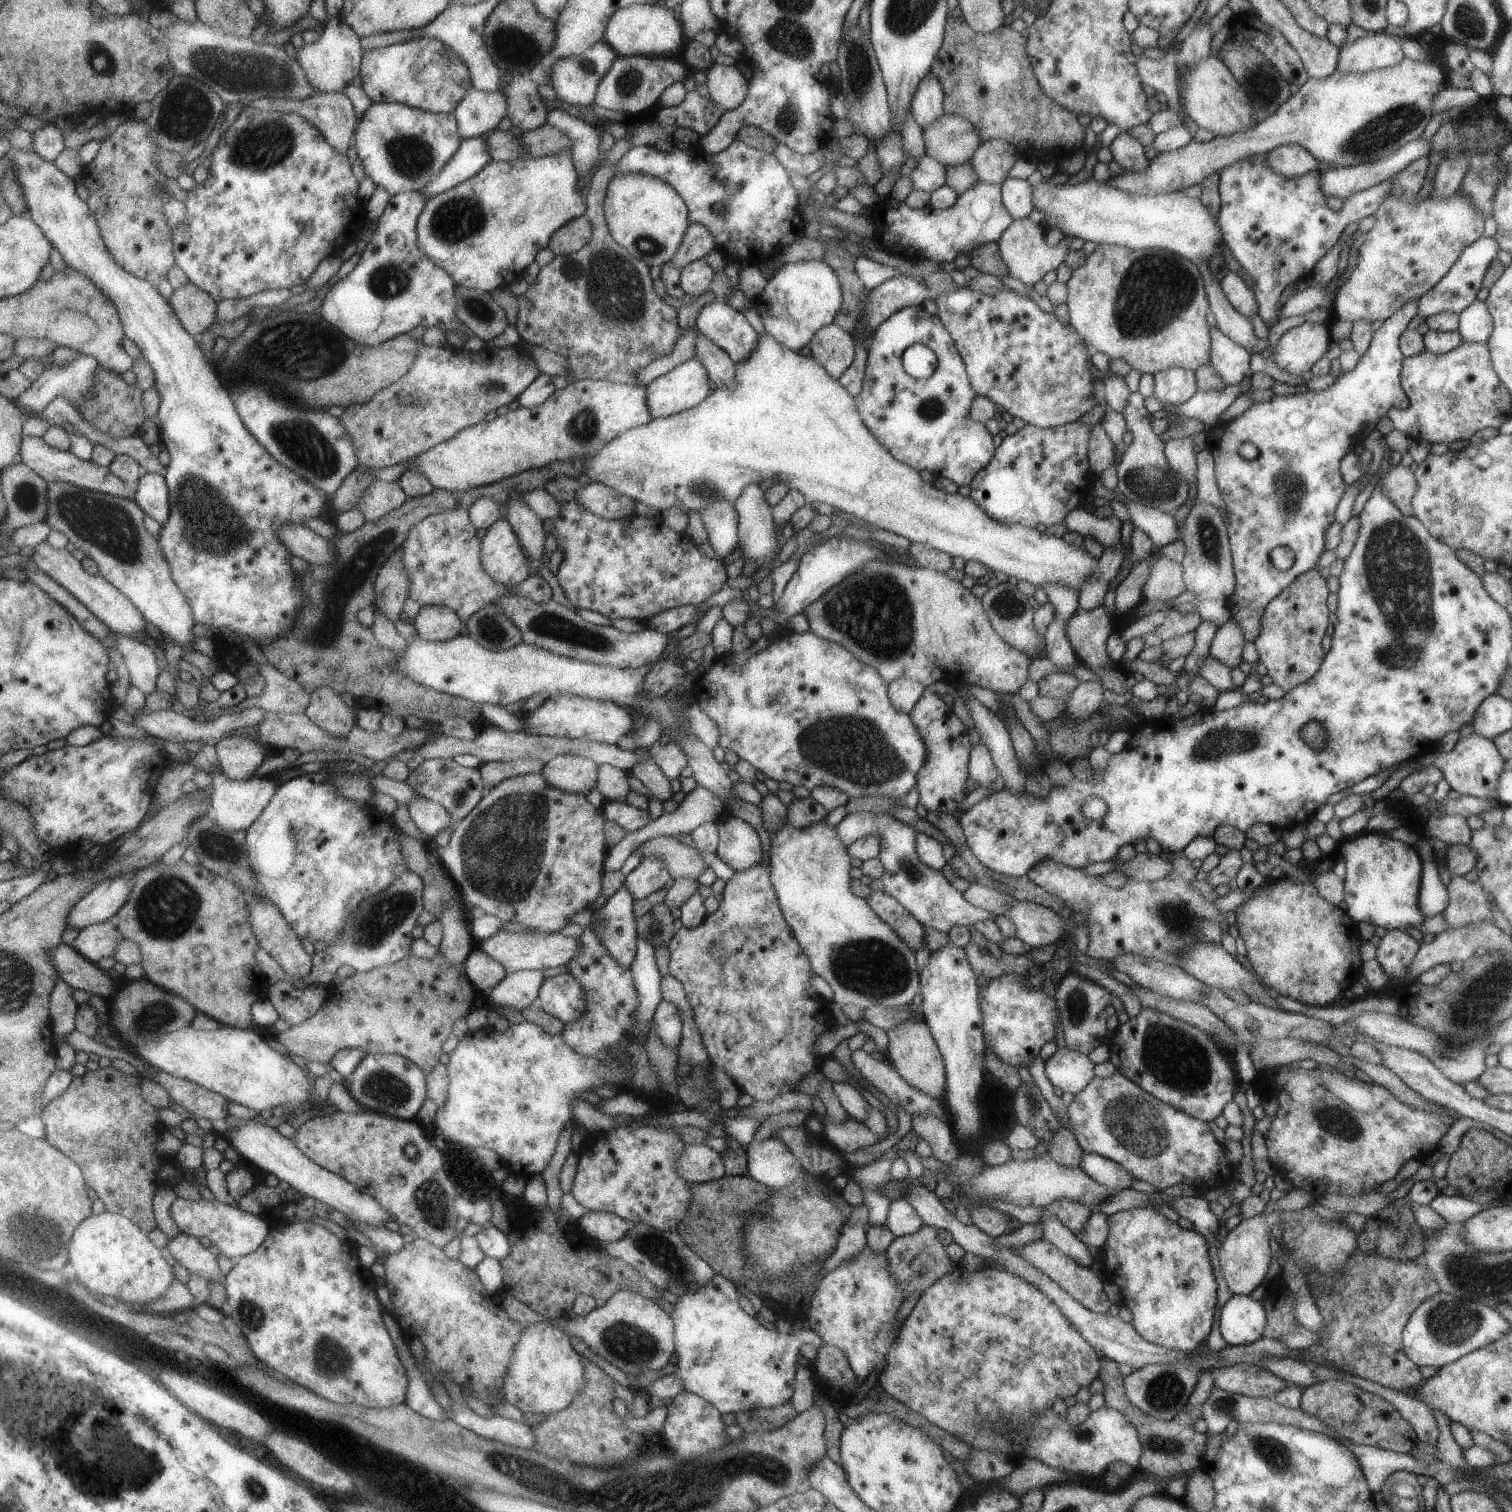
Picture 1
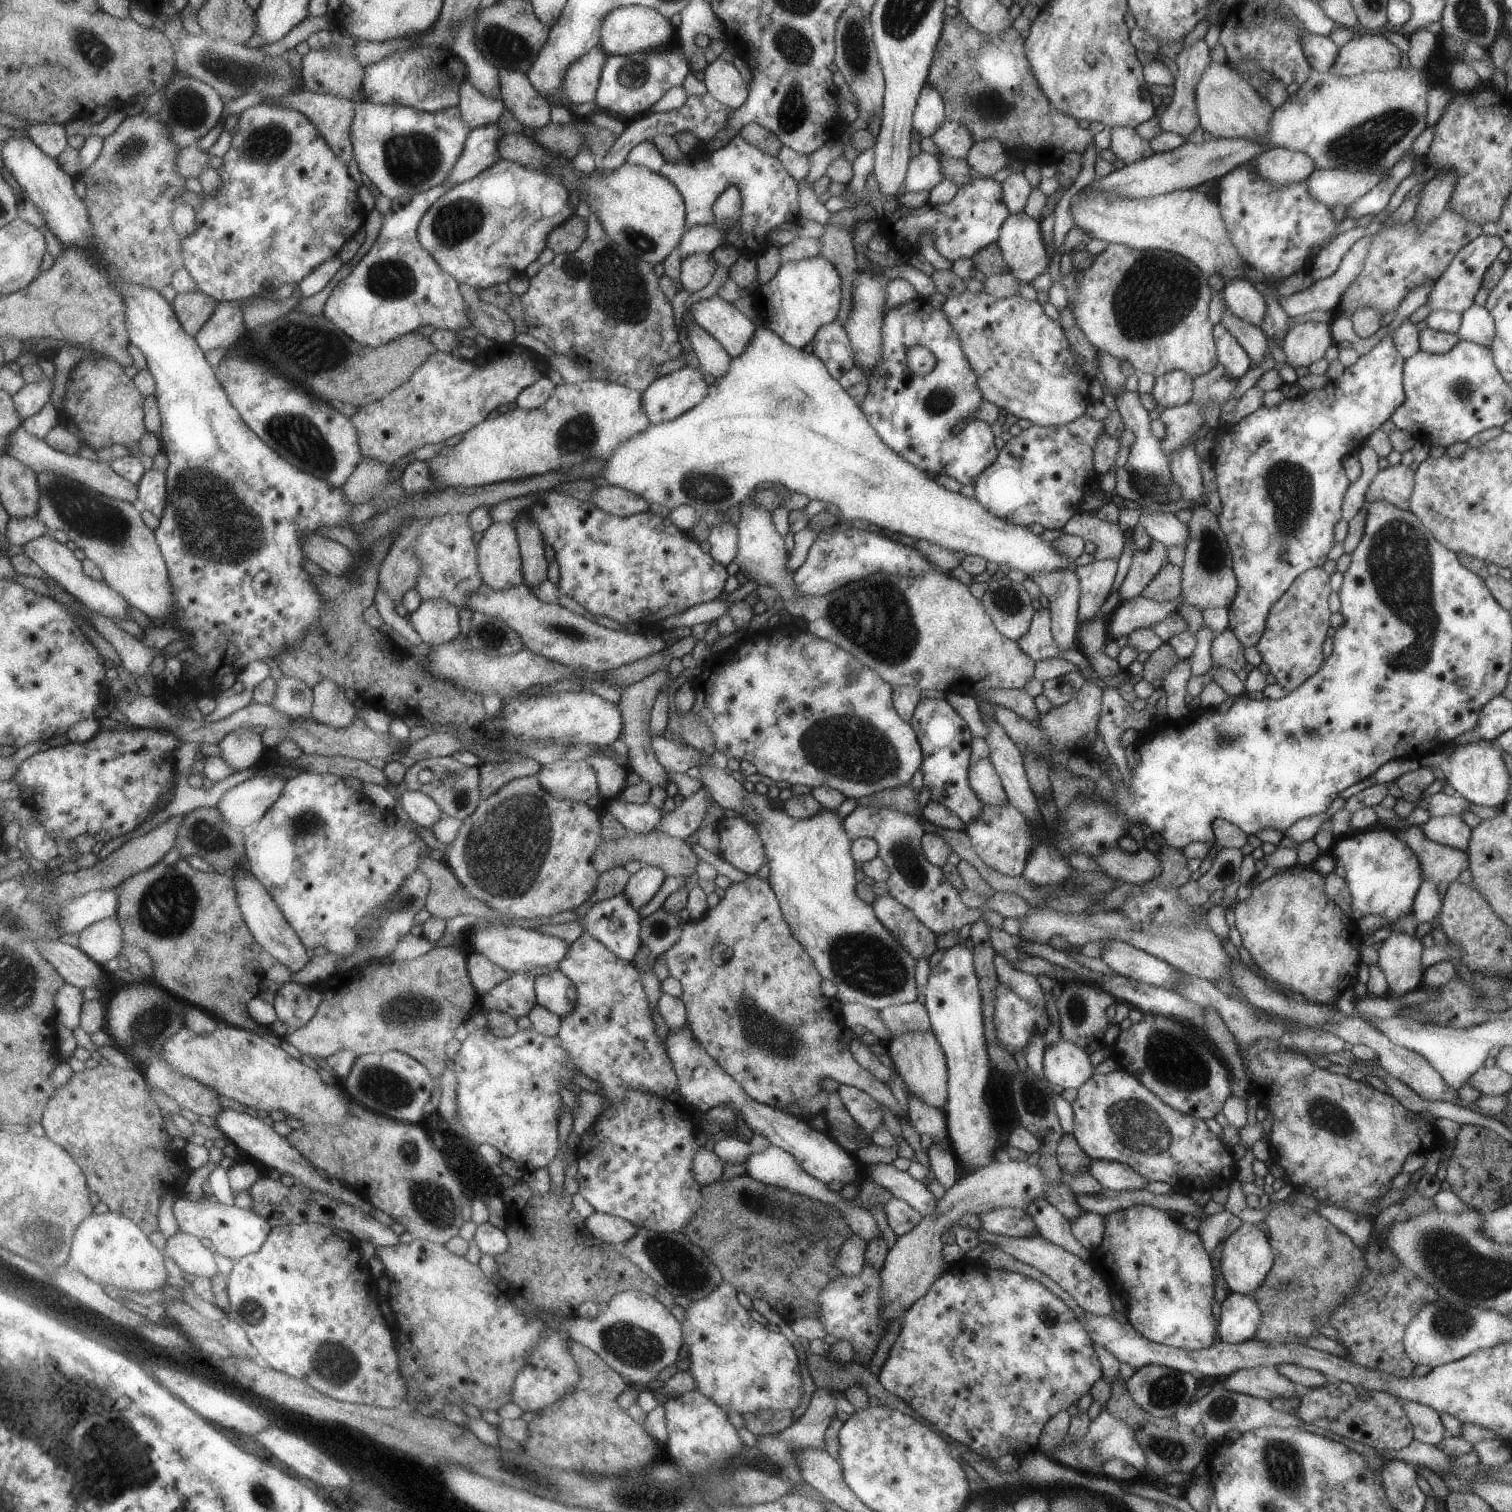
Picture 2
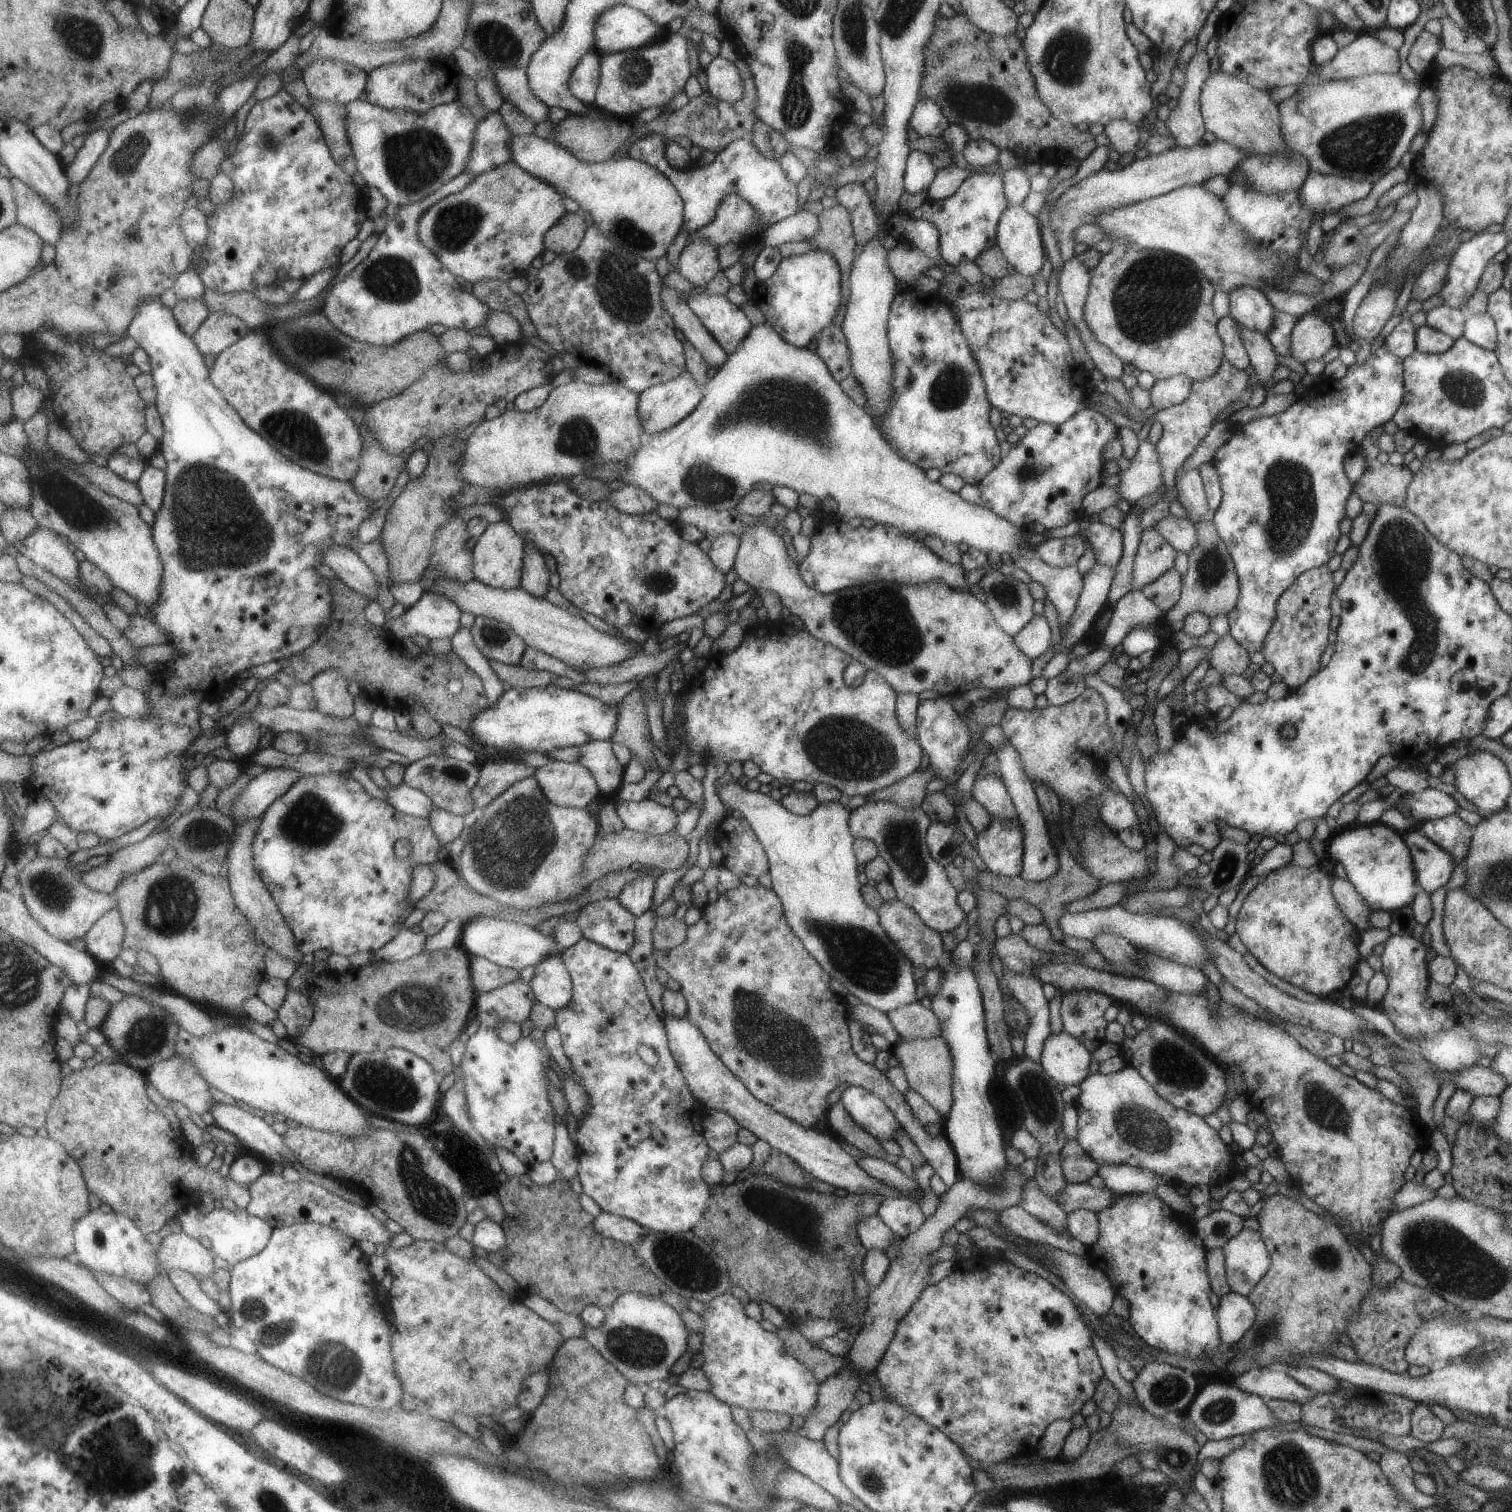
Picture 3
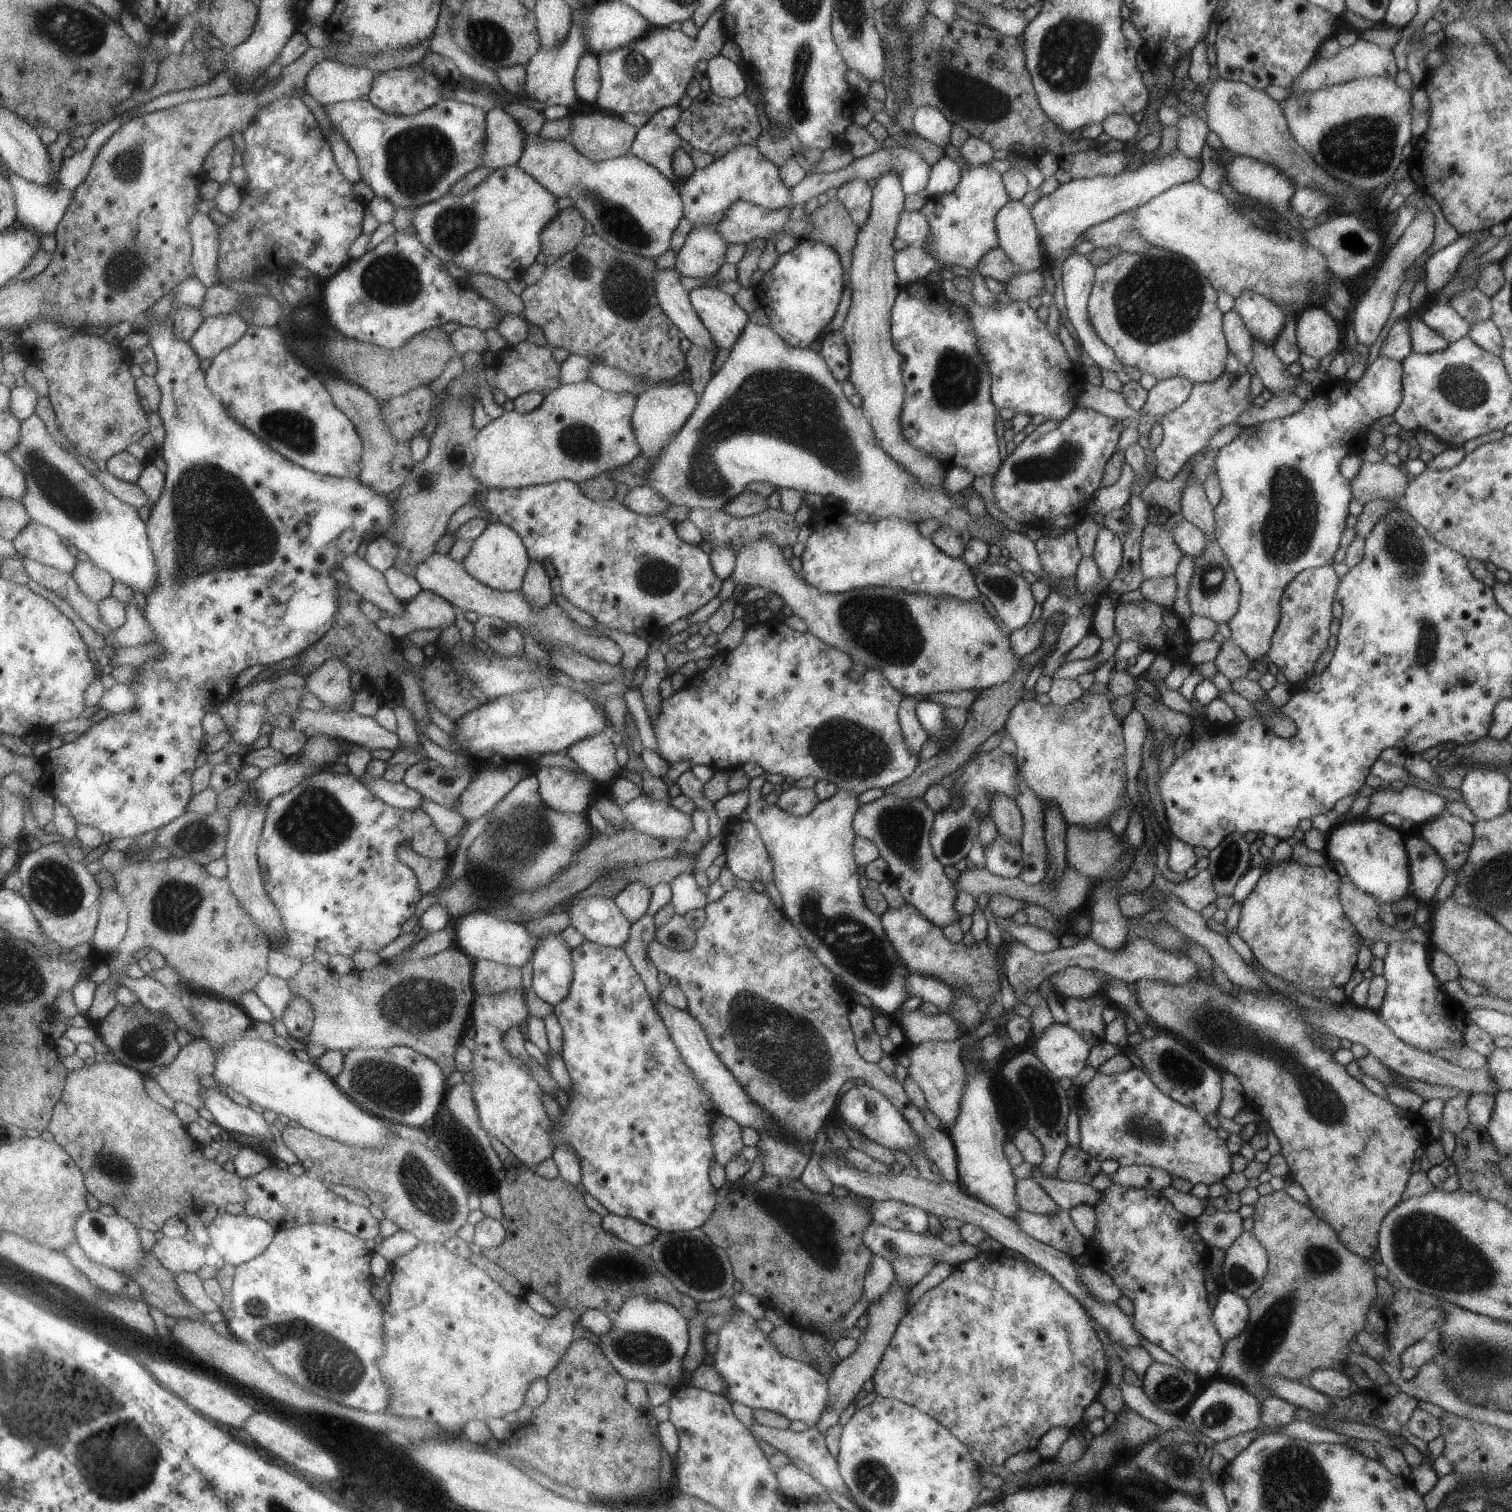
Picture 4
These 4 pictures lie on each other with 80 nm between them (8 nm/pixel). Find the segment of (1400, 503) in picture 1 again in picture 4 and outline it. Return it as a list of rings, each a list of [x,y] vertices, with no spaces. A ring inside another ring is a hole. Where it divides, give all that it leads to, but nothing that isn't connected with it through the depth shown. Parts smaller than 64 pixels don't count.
[[[1387,461],[1380,464],[1363,462],[1358,476],[1354,476],[1352,497],[1362,505],[1372,500],[1390,500],[1399,506],[1410,482],[1408,472]]]

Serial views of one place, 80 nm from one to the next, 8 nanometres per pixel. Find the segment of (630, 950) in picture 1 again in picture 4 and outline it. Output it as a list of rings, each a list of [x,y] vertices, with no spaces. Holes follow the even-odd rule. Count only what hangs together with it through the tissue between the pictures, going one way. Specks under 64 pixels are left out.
[[[578,898],[566,910],[570,922],[586,940],[604,947],[624,948],[632,923],[613,898]]]

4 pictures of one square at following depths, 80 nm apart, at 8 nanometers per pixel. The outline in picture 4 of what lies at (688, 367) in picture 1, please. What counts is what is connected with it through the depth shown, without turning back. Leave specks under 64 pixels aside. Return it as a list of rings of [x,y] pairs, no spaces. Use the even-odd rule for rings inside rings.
[[[670,382],[655,385],[644,390],[637,397],[638,402],[632,416],[632,430],[640,442],[640,451],[644,457],[654,458],[664,450],[664,444],[670,442],[698,406],[699,397],[689,382]]]

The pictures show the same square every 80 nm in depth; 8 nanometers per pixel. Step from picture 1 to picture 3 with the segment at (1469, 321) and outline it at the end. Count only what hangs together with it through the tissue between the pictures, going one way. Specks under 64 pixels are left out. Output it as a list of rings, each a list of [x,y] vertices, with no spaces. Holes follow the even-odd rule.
[[[1484,312],[1467,313],[1463,337],[1485,350],[1496,351],[1498,346],[1497,329],[1494,320]]]

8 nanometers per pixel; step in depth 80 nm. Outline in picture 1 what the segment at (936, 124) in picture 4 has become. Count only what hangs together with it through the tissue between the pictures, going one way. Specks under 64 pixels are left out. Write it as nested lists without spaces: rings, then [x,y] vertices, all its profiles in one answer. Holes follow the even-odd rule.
[[[928,72],[914,92],[910,104],[911,113],[922,128],[930,126],[936,118],[945,114],[943,102],[944,92],[940,80],[932,72]]]

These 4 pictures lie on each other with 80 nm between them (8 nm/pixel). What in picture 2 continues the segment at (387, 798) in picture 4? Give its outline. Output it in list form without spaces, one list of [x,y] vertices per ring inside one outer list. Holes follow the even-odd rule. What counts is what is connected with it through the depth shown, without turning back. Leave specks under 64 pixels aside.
[[[408,789],[403,792],[400,804],[416,824],[425,828],[432,829],[443,814],[442,808],[426,792]]]

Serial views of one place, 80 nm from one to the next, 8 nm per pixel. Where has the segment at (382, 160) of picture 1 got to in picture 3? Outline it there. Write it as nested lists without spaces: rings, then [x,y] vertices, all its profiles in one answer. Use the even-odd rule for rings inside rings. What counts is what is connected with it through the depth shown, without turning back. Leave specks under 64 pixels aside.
[[[360,99],[350,103],[348,110],[348,130],[359,172],[370,188],[378,188],[390,203],[399,206],[426,200],[440,186],[464,173],[480,122],[459,100],[424,114],[389,110]]]

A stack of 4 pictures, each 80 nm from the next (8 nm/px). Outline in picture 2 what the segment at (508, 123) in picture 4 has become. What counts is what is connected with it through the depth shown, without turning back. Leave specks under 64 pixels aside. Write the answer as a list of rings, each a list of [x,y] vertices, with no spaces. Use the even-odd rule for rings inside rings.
[[[497,123],[471,130],[468,138],[466,138],[460,158],[452,166],[452,172],[442,182],[442,186],[470,181],[480,172],[487,171],[490,166],[500,162],[502,159],[500,152],[498,152],[500,136],[503,136],[503,134]]]

